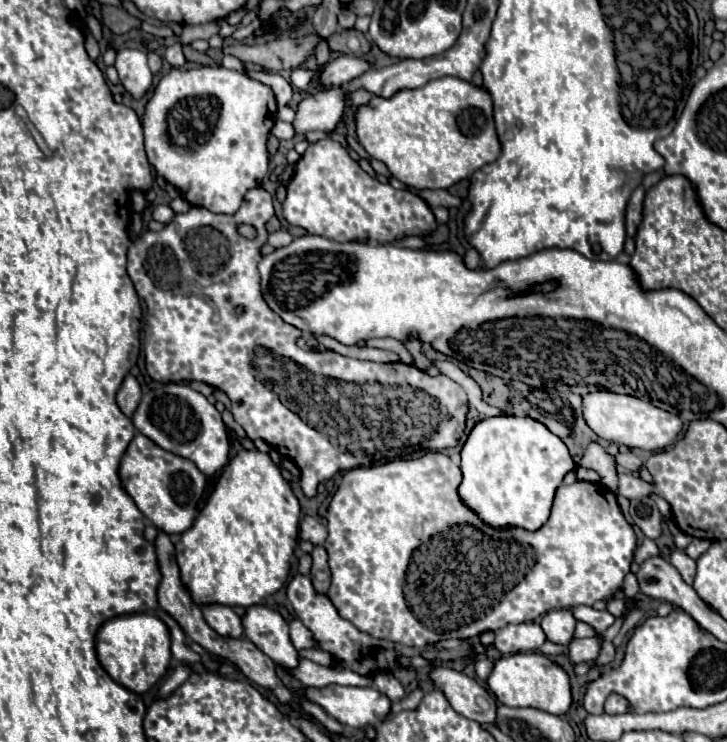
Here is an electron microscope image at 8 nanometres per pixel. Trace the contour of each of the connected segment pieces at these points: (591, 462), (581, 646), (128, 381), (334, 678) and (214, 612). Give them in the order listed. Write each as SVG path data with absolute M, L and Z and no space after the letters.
M590 443L580 457L580 467L594 469L600 475L600 483L606 485L612 493L616 493L616 489L618 489L616 461L612 455L608 455L608 451L604 447L600 447L598 443Z
M572 639L568 645L568 659L572 665L594 661L600 649L602 639Z
M126 375L122 387L118 389L118 397L116 397L120 411L122 411L124 415L132 417L132 413L136 411L136 407L138 407L138 403L140 403L140 397L142 397L142 391L140 391L140 385L138 385L136 377Z
M298 657L298 665L294 669L286 669L292 677L296 677L302 685L310 687L324 687L328 684L342 686L368 687L372 685L370 677L361 676L354 671L342 667L324 667L304 657Z
M208 603L202 605L202 613L206 623L224 637L242 637L244 635L244 627L240 623L240 617L232 611L232 607L224 607L218 603Z

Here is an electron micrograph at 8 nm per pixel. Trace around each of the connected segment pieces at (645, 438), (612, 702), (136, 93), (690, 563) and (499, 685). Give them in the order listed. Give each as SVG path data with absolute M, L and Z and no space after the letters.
M594 391L582 397L582 417L588 427L602 439L614 441L632 449L658 451L668 447L680 433L682 421L678 415L672 415L664 409L654 407L648 401L642 401L632 395L618 395L612 391Z
M610 695L604 703L604 711L608 715L616 715L616 713L626 713L628 711L628 701L620 695Z
M120 49L116 55L120 83L132 97L142 97L152 87L152 73L146 63L146 53L140 49Z
M674 549L672 555L670 555L670 563L678 569L678 573L682 575L682 579L684 579L688 585L692 585L694 575L696 575L696 561L690 559L688 555L684 555L684 551Z
M538 651L500 657L494 663L492 673L488 675L486 681L490 691L496 695L496 699L510 707L536 707L552 715L564 715L572 703L568 675L560 665L556 665L554 661L550 661L546 655Z

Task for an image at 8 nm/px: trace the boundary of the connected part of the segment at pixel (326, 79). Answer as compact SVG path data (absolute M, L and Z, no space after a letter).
M338 55L336 59L328 61L320 71L318 71L318 85L322 85L324 89L330 87L338 87L342 83L348 83L356 77L360 77L370 65L354 55Z

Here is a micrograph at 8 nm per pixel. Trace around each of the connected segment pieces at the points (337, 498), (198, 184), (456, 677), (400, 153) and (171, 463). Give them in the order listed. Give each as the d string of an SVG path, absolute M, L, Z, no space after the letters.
M426 451L422 457L416 459L394 459L374 467L356 467L344 475L328 507L328 539L324 545L328 551L328 565L332 571L332 585L328 589L328 599L338 609L338 613L344 619L348 619L358 631L364 631L376 639L386 639L414 649L424 649L426 645L442 639L470 639L484 631L496 631L508 623L534 621L536 617L544 615L550 609L574 609L578 605L592 605L594 601L602 601L622 587L624 575L630 571L630 563L634 559L636 535L632 525L628 525L628 521L624 519L616 497L612 495L612 505L610 505L610 501L602 495L600 483L596 485L588 481L576 481L572 485L560 485L554 497L550 519L538 531L526 531L522 527L498 529L486 525L468 505L460 501L458 485L460 485L460 467L448 455L436 451Z
M194 67L194 69L188 69L188 71L182 71L182 69L172 69L170 73L162 75L158 85L154 87L152 91L152 97L148 99L146 103L146 109L144 109L144 117L142 117L142 125L144 125L144 145L146 145L146 155L148 155L148 161L150 165L156 169L156 173L160 177L164 177L170 185L174 185L182 199L186 199L190 205L196 205L196 207L204 207L212 213L236 213L238 207L242 205L242 199L244 195L254 189L254 187L260 187L260 181L264 179L264 175L268 173L268 149L266 149L266 141L268 141L268 135L270 135L270 129L274 127L274 121L276 121L276 99L274 99L274 93L268 85L260 83L260 81L254 81L250 79L246 73L238 73L238 71L230 71L230 69L224 69L224 67Z
M436 665L430 669L430 681L438 691L444 693L448 703L464 717L478 723L494 723L496 721L496 701L494 697L478 685L472 677L462 671Z
M458 77L428 81L416 89L400 89L392 97L376 97L354 113L356 135L366 153L382 161L390 173L416 189L448 189L476 169L500 157L492 99L484 87Z
M136 433L120 463L122 489L134 499L138 509L164 533L184 533L194 523L200 497L204 493L206 475L190 461L158 447L152 439Z

